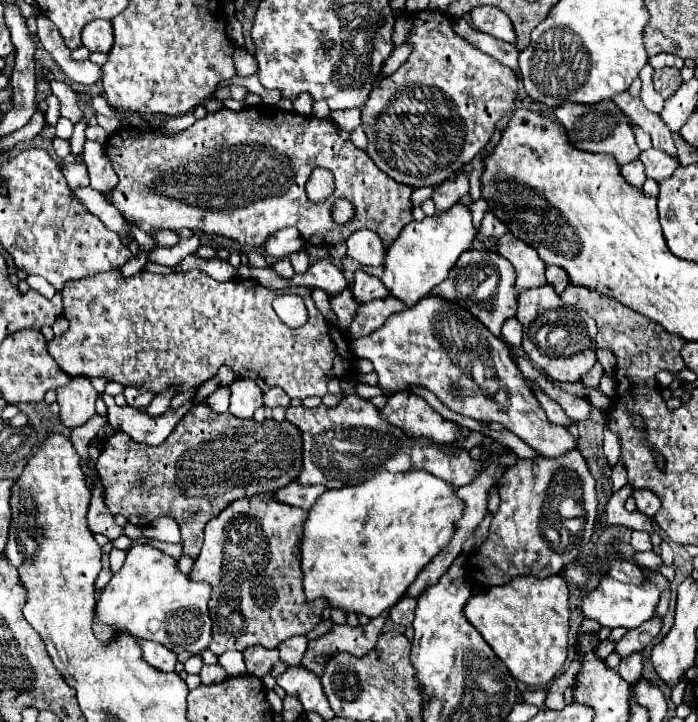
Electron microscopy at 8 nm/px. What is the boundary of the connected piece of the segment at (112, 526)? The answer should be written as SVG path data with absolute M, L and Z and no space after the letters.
M95 480L93 488L91 488L91 506L89 506L89 530L93 534L105 534L109 540L117 538L123 534L123 528L115 524L113 514L107 510L105 502L103 502L103 484L99 480Z

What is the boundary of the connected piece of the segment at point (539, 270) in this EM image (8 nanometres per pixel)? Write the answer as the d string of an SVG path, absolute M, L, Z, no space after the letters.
M511 232L497 240L497 252L505 256L515 268L515 294L525 288L545 286L545 264L525 242L517 240Z

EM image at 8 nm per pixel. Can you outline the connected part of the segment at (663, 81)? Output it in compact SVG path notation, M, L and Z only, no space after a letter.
M661 68L653 72L653 82L655 82L655 90L663 96L669 98L673 96L673 92L677 92L677 88L681 86L681 74L675 68Z

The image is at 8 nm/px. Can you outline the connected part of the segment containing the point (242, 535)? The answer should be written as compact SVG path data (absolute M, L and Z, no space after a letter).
M265 492L259 496L251 496L245 500L235 500L225 508L217 518L207 522L205 540L201 546L201 554L197 556L193 570L189 572L191 580L207 582L211 586L209 600L209 616L213 620L213 640L209 650L215 656L221 656L229 650L245 650L249 646L265 646L277 648L277 644L285 642L291 636L307 634L323 620L325 600L315 600L313 604L305 604L303 584L301 584L301 524L305 522L305 510L289 508L287 504L277 504L269 500L273 492Z

